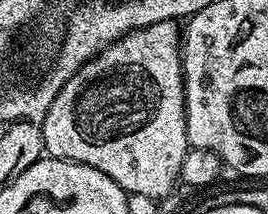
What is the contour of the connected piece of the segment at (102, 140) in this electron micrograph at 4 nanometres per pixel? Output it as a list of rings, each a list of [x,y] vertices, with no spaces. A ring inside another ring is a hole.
[[[177,21],[151,23],[112,41],[92,57],[55,95],[43,119],[44,152],[64,161],[78,161],[103,171],[126,194],[165,198],[178,188],[184,157],[191,150],[185,118],[185,72],[181,66],[182,30]]]

